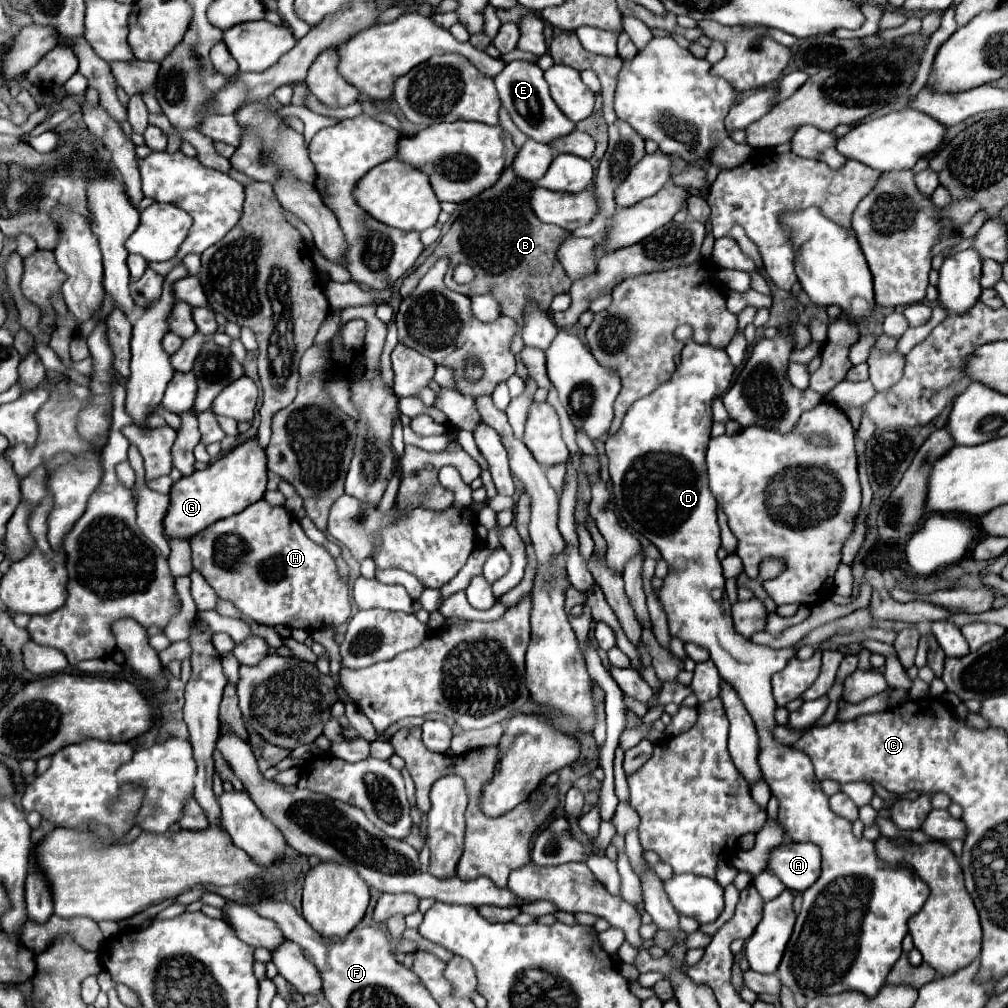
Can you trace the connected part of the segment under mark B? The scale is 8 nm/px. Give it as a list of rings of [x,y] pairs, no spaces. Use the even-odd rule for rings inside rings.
[[[507,168],[491,188],[467,200],[459,216],[451,224],[449,232],[437,242],[435,250],[425,258],[423,264],[419,264],[413,272],[409,272],[403,278],[403,284],[399,288],[401,296],[407,298],[415,290],[419,280],[425,276],[425,272],[435,264],[435,260],[447,256],[451,260],[445,276],[447,288],[453,288],[453,292],[459,292],[463,296],[491,294],[499,302],[501,314],[513,318],[517,324],[515,336],[511,340],[511,352],[519,354],[525,346],[521,338],[521,328],[523,306],[527,298],[535,298],[543,310],[549,310],[553,296],[567,292],[571,286],[571,280],[567,278],[563,266],[559,266],[559,260],[555,258],[559,242],[569,232],[553,224],[543,224],[539,222],[539,218],[535,218],[535,214],[531,214],[531,208],[527,206],[527,194],[531,192],[531,188],[533,184],[515,178],[513,168]],[[457,264],[469,264],[475,270],[473,282],[457,284],[453,280],[453,268]]]

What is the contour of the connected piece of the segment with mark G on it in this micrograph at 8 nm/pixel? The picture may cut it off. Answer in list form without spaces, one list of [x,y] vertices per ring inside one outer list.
[[[251,438],[233,448],[223,458],[209,464],[205,470],[177,480],[171,488],[171,504],[163,520],[167,536],[191,538],[195,532],[211,526],[217,520],[245,510],[249,504],[259,502],[267,488],[267,454],[257,438]]]

